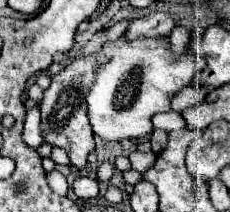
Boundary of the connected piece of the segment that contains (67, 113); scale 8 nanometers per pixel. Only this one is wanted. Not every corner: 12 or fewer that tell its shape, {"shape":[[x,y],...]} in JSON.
{"shape":[[100,52],[76,58],[44,92],[44,140],[80,170],[94,150],[84,96]]}

